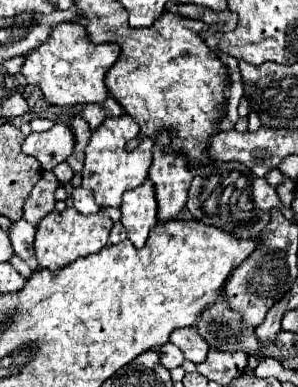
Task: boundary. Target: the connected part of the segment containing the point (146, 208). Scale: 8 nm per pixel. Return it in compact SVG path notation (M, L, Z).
M149 179L123 195L121 213L121 223L127 229L127 239L135 247L143 247L151 227L157 223L155 189Z

